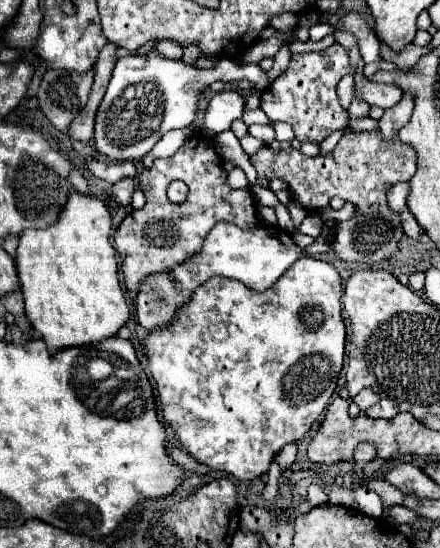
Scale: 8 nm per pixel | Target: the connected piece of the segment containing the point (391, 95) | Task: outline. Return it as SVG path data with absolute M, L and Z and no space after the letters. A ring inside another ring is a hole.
M358 73L358 75L354 77L354 81L356 81L358 91L360 91L360 95L364 97L364 101L366 101L368 105L378 105L378 107L382 107L382 109L394 107L394 105L402 99L402 95L404 95L404 91L402 91L398 85L374 83L374 81L366 79L362 73Z

